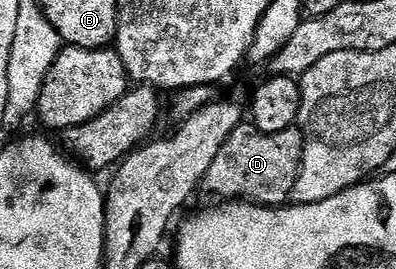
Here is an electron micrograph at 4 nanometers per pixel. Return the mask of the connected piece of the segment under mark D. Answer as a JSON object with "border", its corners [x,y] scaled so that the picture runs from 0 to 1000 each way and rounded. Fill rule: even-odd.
{"border":[[[611,454],[553,558],[533,632],[523,632],[515,710],[548,729],[538,736],[616,736],[644,758],[727,762],[760,643],[768,569],[770,502],[758,476],[742,468],[674,498],[634,454]]]}

